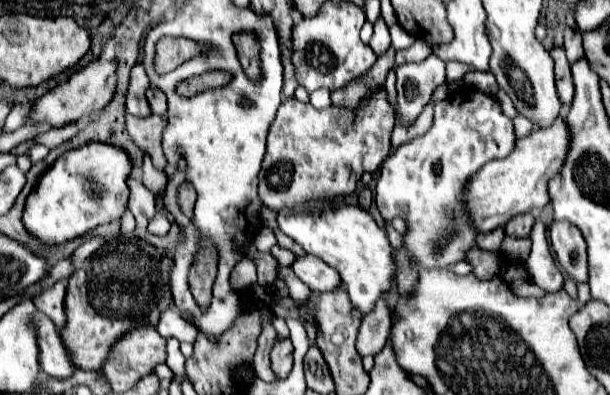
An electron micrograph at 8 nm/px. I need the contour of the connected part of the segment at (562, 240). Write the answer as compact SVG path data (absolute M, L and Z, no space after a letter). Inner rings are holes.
M565 220L553 222L549 228L549 240L561 270L577 282L587 282L587 246L579 228L575 228L575 224L571 226Z

